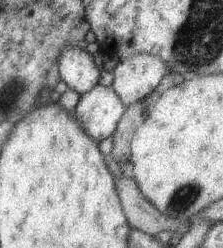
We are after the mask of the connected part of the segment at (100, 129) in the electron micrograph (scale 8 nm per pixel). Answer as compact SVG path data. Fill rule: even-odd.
M97 84L81 95L72 114L77 125L99 142L114 132L125 108L111 85Z

